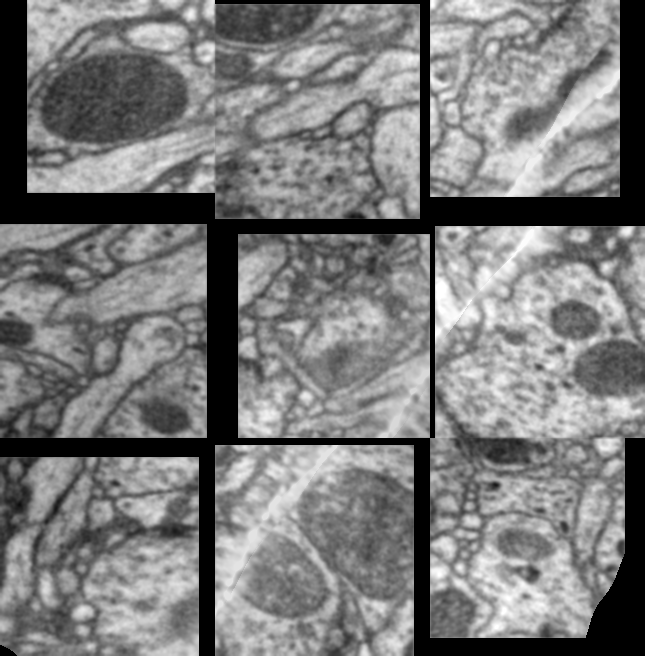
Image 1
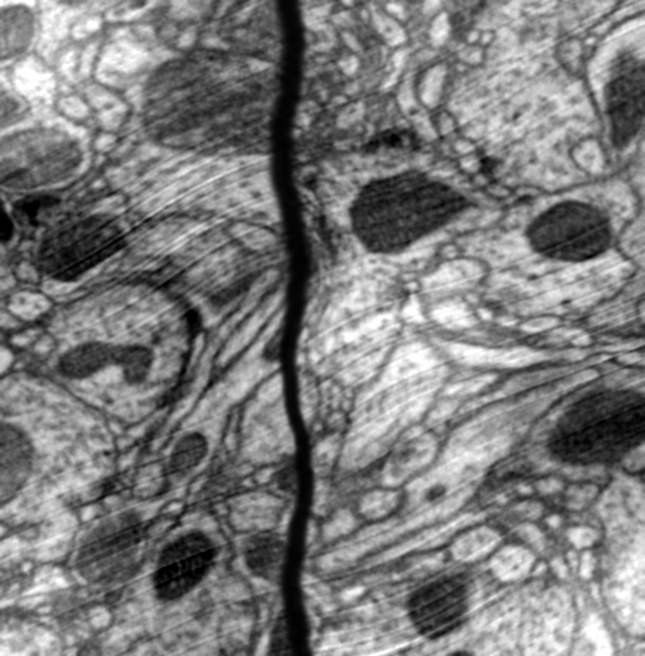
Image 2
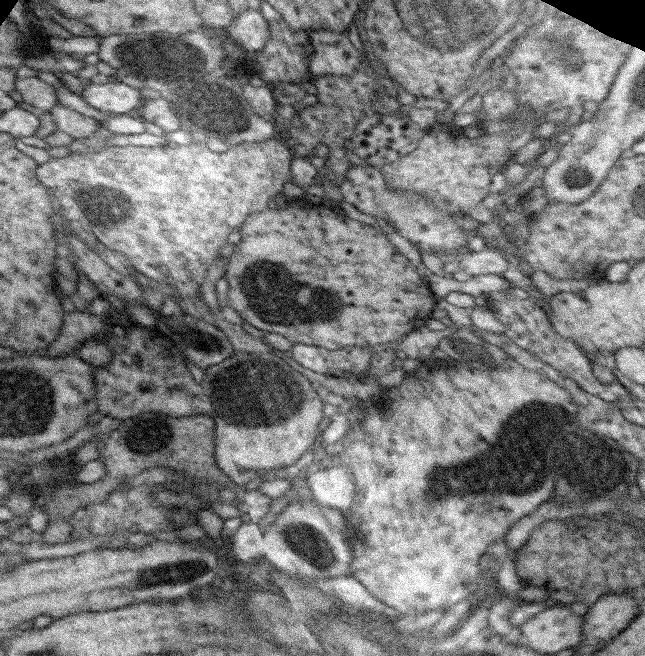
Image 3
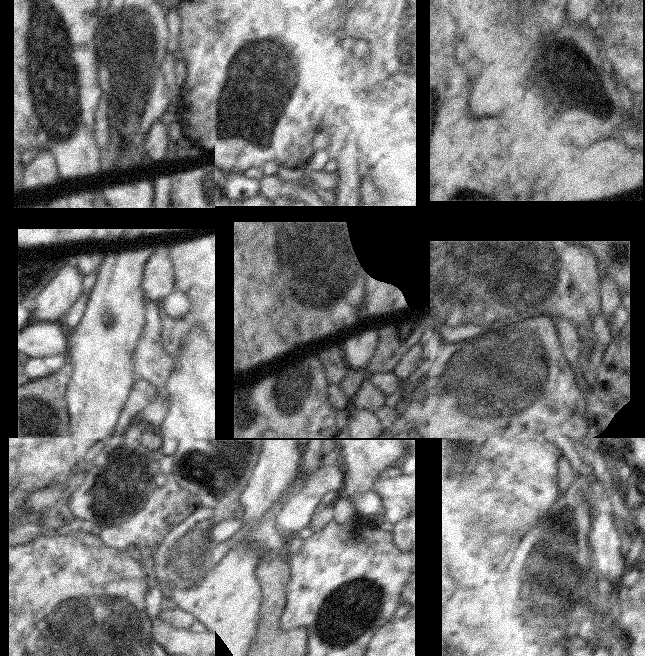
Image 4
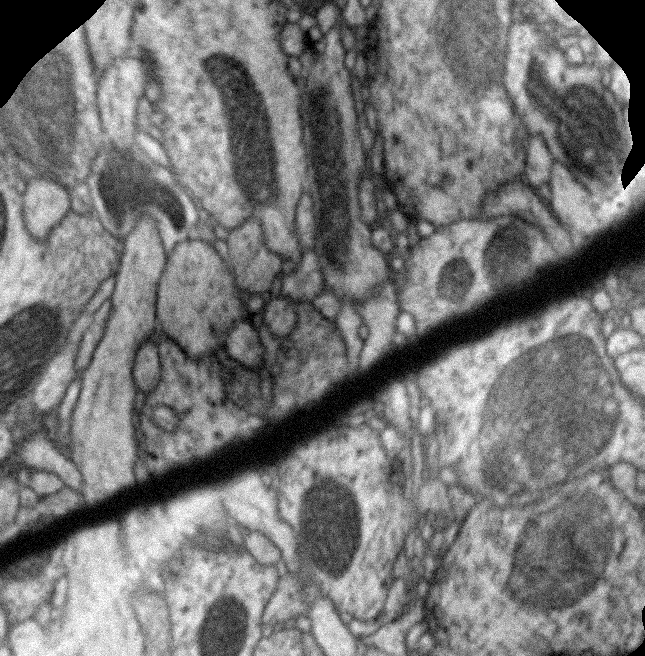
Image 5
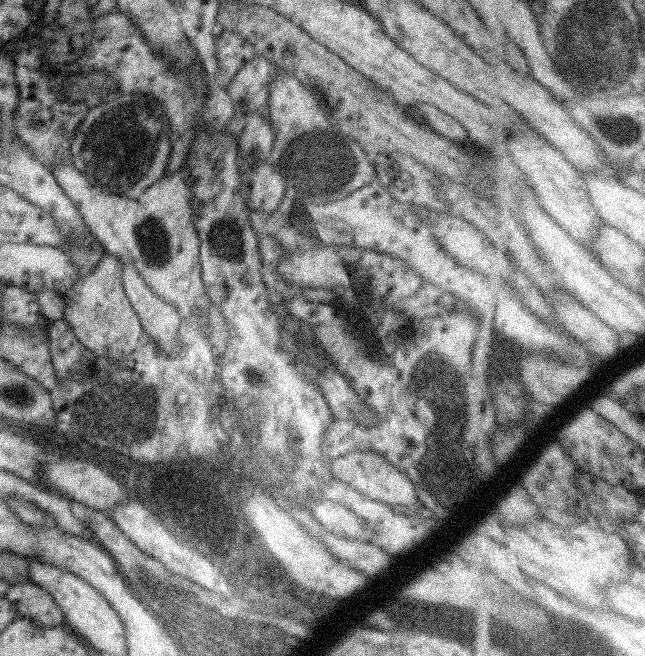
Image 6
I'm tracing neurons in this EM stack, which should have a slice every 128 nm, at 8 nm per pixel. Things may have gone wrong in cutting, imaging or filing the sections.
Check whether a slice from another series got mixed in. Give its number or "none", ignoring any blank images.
6

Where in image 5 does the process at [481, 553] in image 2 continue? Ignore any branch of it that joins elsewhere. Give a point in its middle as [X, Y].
[48, 391]

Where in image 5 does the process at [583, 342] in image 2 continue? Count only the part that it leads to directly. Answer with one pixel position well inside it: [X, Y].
[146, 518]

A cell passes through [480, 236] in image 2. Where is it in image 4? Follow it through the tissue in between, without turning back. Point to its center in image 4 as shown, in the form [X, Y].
[346, 576]

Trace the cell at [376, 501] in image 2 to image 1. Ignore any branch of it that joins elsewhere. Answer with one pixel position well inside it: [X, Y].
[358, 117]

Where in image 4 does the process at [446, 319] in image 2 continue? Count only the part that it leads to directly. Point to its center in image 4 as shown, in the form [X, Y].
[401, 495]

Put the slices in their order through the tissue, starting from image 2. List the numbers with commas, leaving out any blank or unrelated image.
2, 4, 5, 1, 3

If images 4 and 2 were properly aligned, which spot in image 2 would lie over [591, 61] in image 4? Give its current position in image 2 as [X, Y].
[278, 632]

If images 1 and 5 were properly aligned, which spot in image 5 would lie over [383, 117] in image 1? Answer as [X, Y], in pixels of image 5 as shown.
[162, 320]

